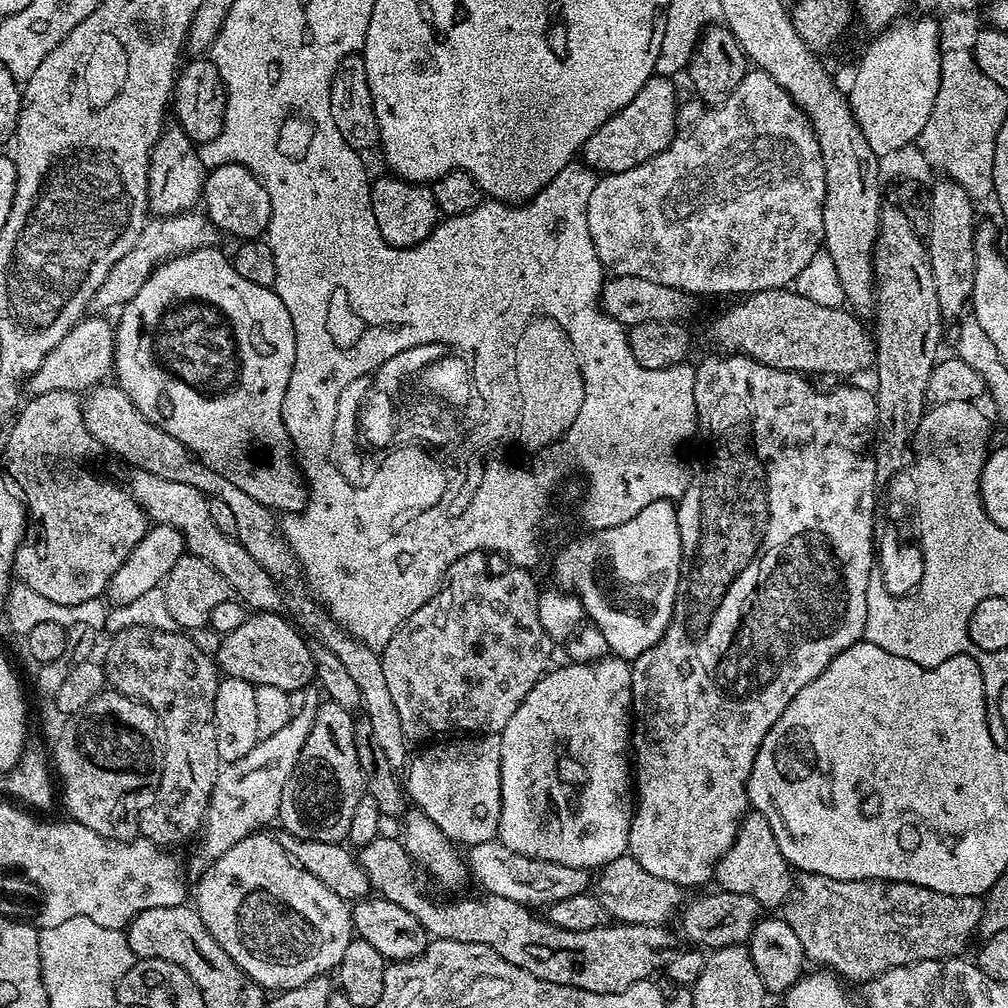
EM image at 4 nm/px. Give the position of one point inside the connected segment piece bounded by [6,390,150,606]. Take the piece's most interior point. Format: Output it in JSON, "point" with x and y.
{"point":[88,526]}

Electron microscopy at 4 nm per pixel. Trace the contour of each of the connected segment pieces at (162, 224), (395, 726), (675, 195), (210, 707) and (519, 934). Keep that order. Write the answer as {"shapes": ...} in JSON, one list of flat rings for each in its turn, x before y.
{"shapes":[[[193,210,190,212,179,212,177,216,166,216,163,218,152,218,147,221,134,246,110,266,110,274,98,286,98,290,93,294,90,301,91,307,97,313,107,313,107,308,113,310,128,304,138,290,142,290,142,282,150,278,150,274,159,264,172,259,174,256,181,256,183,252,193,252,195,248,211,248,219,245,222,240,222,233,219,228,215,228,211,220,203,211]],[[305,594,297,598,296,612,300,615,299,623,305,629,308,627,316,635,315,639,325,644,330,654,334,654,342,662,342,666,346,666,350,678,354,678,354,683,360,691,362,712,368,715,365,716,366,723,372,727,372,743,379,751,386,754,386,758,390,758,390,766,393,769,403,769,410,760,410,751,408,752,407,748,409,745,406,743,406,737,400,725,398,710,390,699,390,690,386,687,386,674,382,674,382,662,377,649,368,648,360,640,354,639,311,595]],[[749,70,742,78,742,82,738,82,738,86,734,91,729,92,723,104,709,107,704,111,708,112,702,113,685,132,684,129,677,131,675,138,670,142,670,146,666,146,666,150,662,150,654,158,650,158,646,162,634,166,634,170,609,172,597,179,596,185,594,186,594,194,590,194,590,202,588,203,588,225,590,226,590,236,594,242,594,250,598,250,598,258,604,263,605,269,612,276,646,278,650,282,662,282,662,286,674,286,675,288,683,289,684,292,691,292,693,294,701,294,700,292,740,292,738,294,749,294,768,291,771,288,787,289,798,278,798,274,802,274,804,267,810,263,810,258,814,258,814,254,821,251,824,243,822,210,824,209,824,199,826,198,826,170,822,166,822,154,820,153,816,136,812,132,812,125,808,123,808,117,797,108,796,103,786,94,786,90,782,90,782,86,778,86,778,82,774,82,774,78,770,78,770,74,759,70]],[[130,626,111,637,108,657,102,660,108,684,123,696,142,702,160,722,160,781,154,798,140,812,140,836,155,846,170,846,168,844,188,840,201,831,211,792,222,767,218,758,218,738,214,738,214,694,218,694,222,673,215,659,209,653,207,656,188,636,191,635,180,630]],[[381,834,374,838,364,848,359,849,358,859,362,870,367,874,371,887,384,899,402,906,409,914,414,914,418,922,428,931,429,937,450,942,474,942,478,946,490,946,494,954,506,958,506,962,514,962,522,970,534,974,534,978,542,978,546,982,554,982,562,986,574,986,582,990,590,990,598,994,610,994,611,992,624,992,626,986,630,986,639,980,647,980,653,974,652,971,663,969,670,953,677,947,677,933,671,932,664,924,622,924,609,923,603,928,591,928,590,930,562,930,554,926,541,915,530,911,525,905,518,902,510,902,510,898,498,898,485,895,485,900,452,900,449,904,435,904,424,897,420,884,416,881,418,875,412,860,408,857,403,843,387,834]]]}

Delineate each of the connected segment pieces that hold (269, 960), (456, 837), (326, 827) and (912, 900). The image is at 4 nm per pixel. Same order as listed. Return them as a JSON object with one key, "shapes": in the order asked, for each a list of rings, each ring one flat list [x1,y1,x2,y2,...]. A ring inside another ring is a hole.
{"shapes":[[[253,834,242,838,217,860,209,863,208,873,196,888,194,907,206,930,230,954,245,974,265,990,297,988,315,976,331,973,342,962,346,946,354,938,349,901,338,898,330,886,322,886,314,874,297,864,275,835]],[[464,734,456,739,460,740,445,739,421,747,424,749,411,757,406,768,407,795,412,795,416,799,415,807,425,812,457,845,496,840,500,829,499,735]],[[331,702,321,703,320,709,316,711,316,717,308,727,308,737,304,739,304,745,298,754,298,762,290,774,290,782,286,782,285,790,282,791,279,827,285,832,294,834,294,838,299,840,331,844,347,841,350,821,354,819,354,810,365,794,362,770,358,766,353,713]],[[805,872,799,877,798,883,795,885,794,895,791,897,790,903,783,909,782,919,794,930,794,934,798,934,798,938,804,947,804,955,809,961,817,960,820,963,817,965,835,972,837,976,845,981,853,980,857,986,863,986,869,980,886,974,886,970,894,970,907,964,917,964,927,960,950,960,959,957,963,953,960,951,971,942,972,935,977,935,983,913,984,901,979,896,942,894,938,890,930,890,926,886,918,886,910,882,902,882,901,880,843,880,842,878,830,878,822,874]]]}

